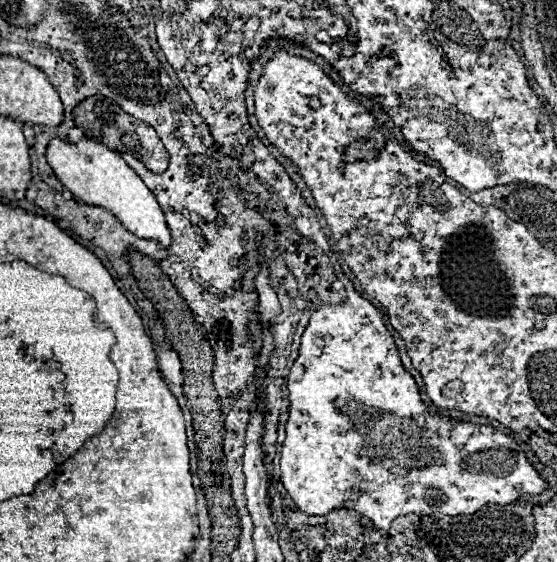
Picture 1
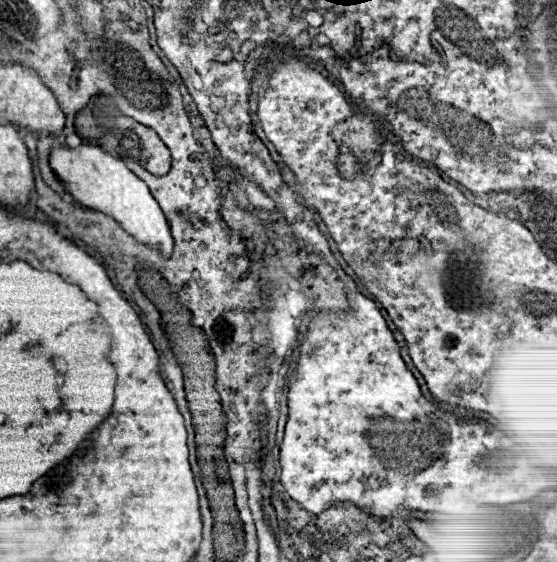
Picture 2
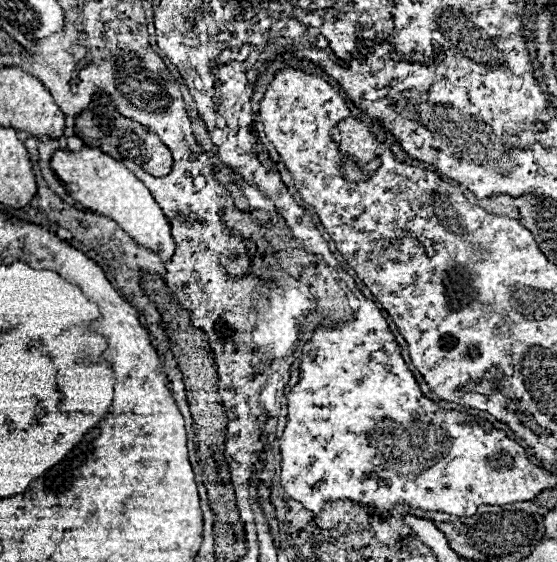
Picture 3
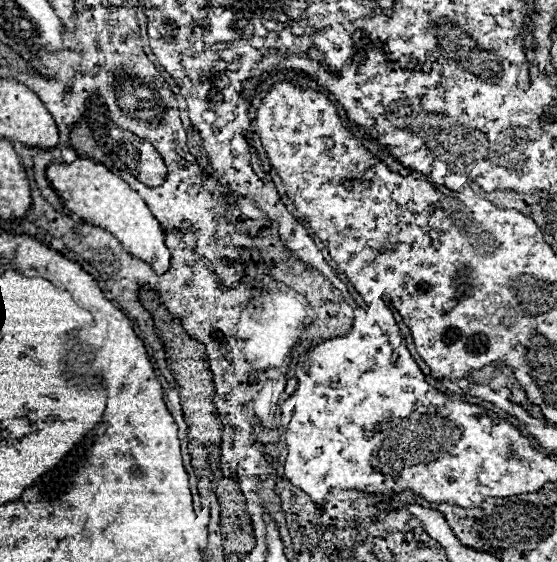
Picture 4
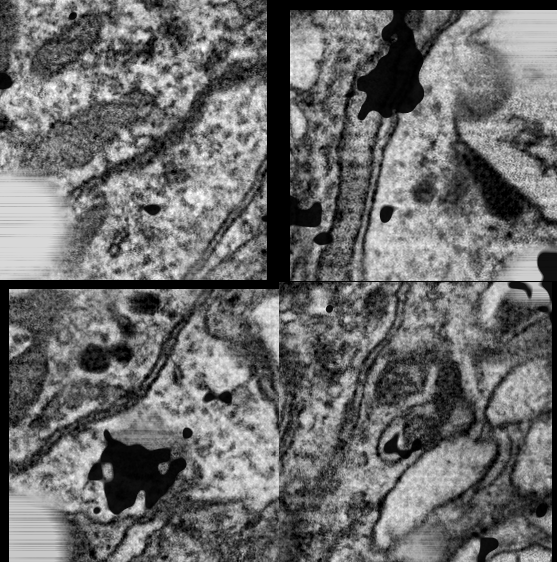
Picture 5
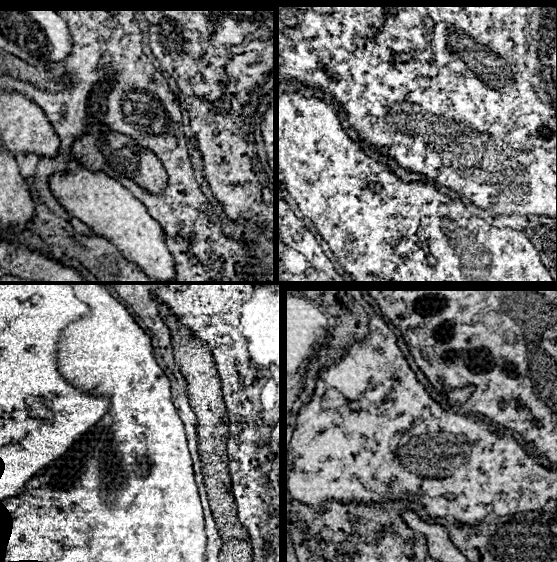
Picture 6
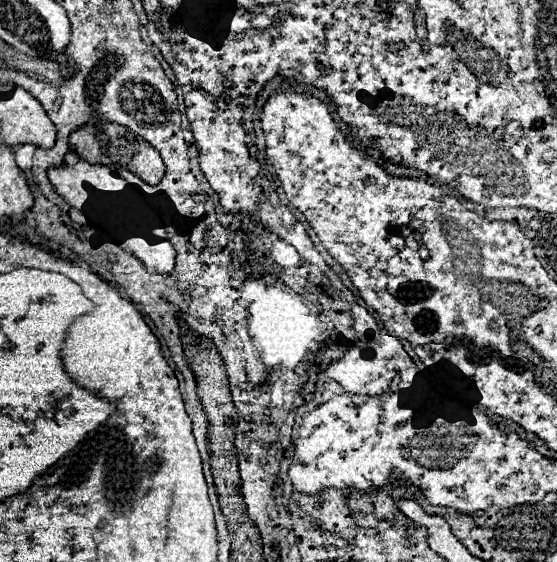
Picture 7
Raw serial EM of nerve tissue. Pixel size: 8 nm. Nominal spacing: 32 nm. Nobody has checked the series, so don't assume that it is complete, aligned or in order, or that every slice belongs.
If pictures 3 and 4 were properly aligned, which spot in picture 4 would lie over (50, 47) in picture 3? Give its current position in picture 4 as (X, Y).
(44, 55)

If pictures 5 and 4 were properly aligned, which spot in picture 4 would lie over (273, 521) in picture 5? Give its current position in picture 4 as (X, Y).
(298, 505)

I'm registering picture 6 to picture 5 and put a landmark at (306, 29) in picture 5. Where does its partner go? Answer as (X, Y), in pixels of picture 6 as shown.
(261, 303)

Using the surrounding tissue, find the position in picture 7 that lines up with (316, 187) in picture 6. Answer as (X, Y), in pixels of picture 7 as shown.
(308, 178)

